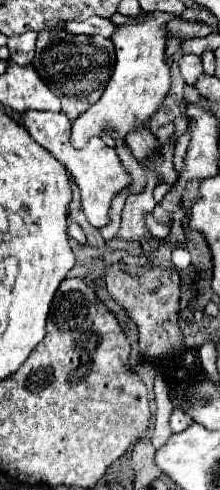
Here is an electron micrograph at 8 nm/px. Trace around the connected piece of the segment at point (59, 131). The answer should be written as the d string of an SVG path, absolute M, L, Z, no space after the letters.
M25 111L21 113L21 125L31 133L31 137L53 153L65 169L71 173L73 181L77 183L83 195L83 211L93 227L103 227L109 223L109 203L115 193L119 193L125 185L129 185L129 177L119 163L119 157L113 147L107 147L99 137L91 137L83 149L75 149L69 141L71 135L71 121L63 113L41 113L41 111Z

